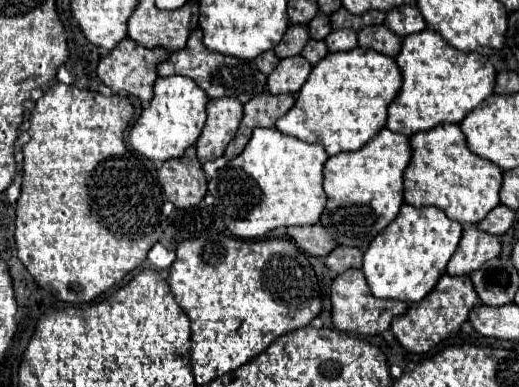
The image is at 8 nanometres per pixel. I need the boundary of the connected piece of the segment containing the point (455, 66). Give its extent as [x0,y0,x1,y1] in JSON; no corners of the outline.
[387,28,493,136]

